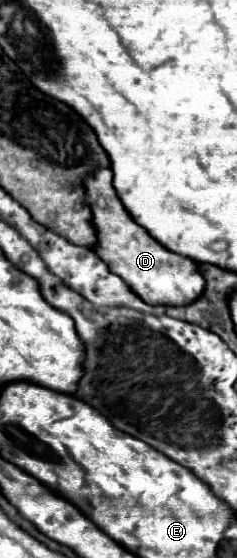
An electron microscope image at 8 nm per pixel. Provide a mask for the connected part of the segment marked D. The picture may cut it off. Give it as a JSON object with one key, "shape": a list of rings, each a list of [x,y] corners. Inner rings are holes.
{"shape":[[[99,168],[89,180],[85,180],[83,186],[87,190],[87,200],[93,212],[93,226],[97,228],[97,248],[93,250],[97,256],[101,256],[113,274],[121,276],[121,280],[125,280],[125,284],[129,284],[129,288],[137,292],[137,296],[147,304],[187,306],[201,296],[205,290],[205,278],[199,274],[197,264],[167,250],[133,220],[115,194],[113,174],[109,168]]]}

